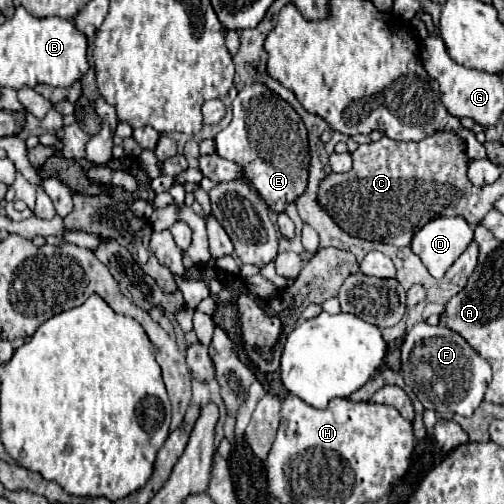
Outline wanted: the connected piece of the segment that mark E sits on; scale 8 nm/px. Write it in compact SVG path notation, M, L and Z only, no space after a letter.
M263 84L243 88L233 100L233 120L215 136L215 150L221 158L239 164L243 178L259 192L269 210L281 214L307 190L309 140L299 114L283 98Z

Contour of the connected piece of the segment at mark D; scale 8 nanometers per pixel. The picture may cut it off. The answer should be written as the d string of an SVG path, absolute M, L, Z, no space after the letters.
M435 218L411 240L411 250L421 258L433 278L441 278L473 240L473 228L463 218Z

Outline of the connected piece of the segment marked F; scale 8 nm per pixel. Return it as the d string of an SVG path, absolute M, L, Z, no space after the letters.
M417 322L407 332L401 346L401 376L425 410L471 416L483 402L491 378L491 366L451 328Z

